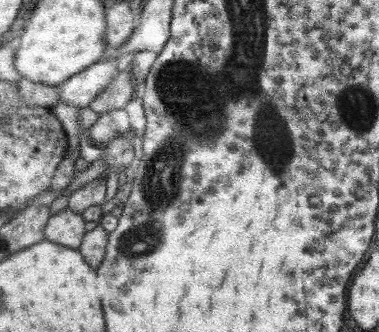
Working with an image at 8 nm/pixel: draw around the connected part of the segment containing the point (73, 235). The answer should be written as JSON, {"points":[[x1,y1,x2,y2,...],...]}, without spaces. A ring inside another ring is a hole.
{"points":[[66,208,48,219,45,240,65,245,66,248,79,249,84,242,84,232,82,215]]}

